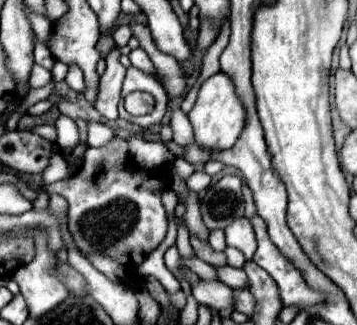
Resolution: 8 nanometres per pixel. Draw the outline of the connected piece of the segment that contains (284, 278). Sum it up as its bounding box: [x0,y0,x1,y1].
[251,217,323,309]

